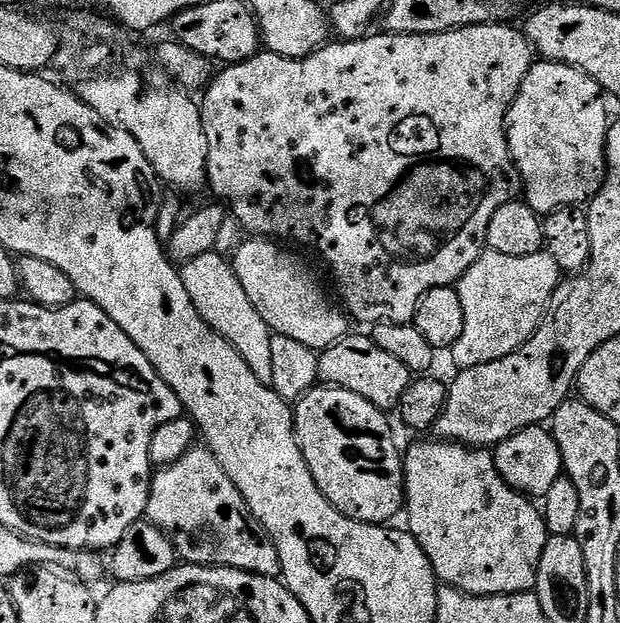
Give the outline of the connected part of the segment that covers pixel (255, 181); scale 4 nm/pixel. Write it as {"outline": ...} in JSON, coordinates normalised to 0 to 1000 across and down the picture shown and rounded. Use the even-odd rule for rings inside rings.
{"outline":[[[823,39],[750,42],[708,55],[603,51],[573,67],[534,66],[495,93],[453,93],[434,83],[418,83],[400,96],[353,111],[358,114],[353,119],[350,114],[331,140],[332,152],[323,157],[329,218],[335,218],[332,291],[337,303],[345,303],[360,318],[356,323],[368,332],[369,342],[390,355],[398,377],[447,385],[455,392],[476,388],[481,395],[508,401],[526,419],[545,457],[550,490],[569,515],[573,510],[577,517],[595,520],[666,518],[671,494],[685,472],[697,469],[697,462],[732,459],[750,443],[755,430],[768,424],[771,413],[781,406],[794,347],[800,347],[813,327],[831,323],[837,310],[835,270],[816,223],[816,188],[839,148],[839,135],[845,135],[845,122],[852,122],[861,106],[865,82],[847,53],[826,43]]]}

